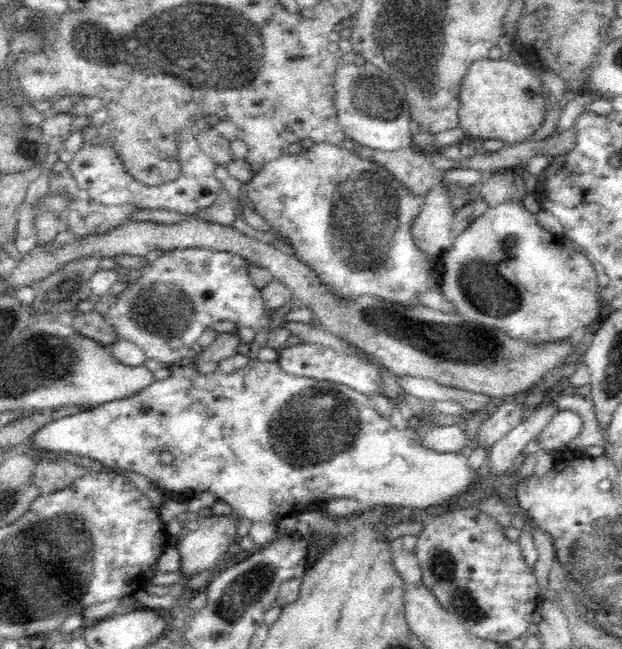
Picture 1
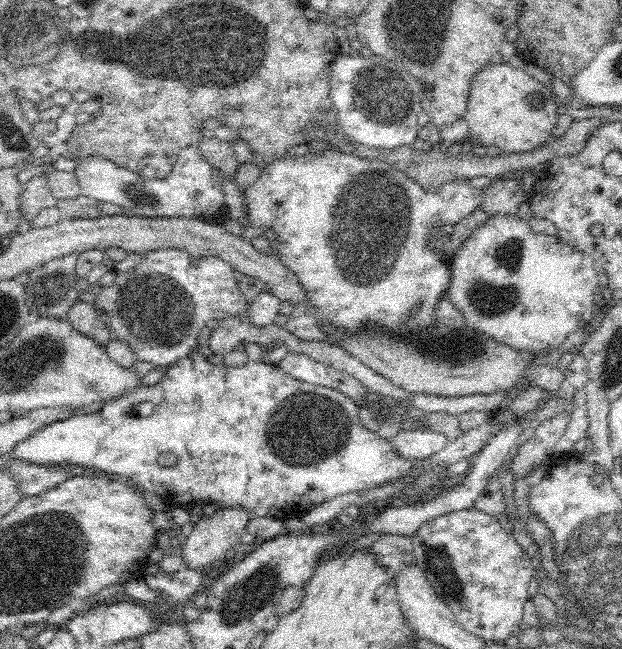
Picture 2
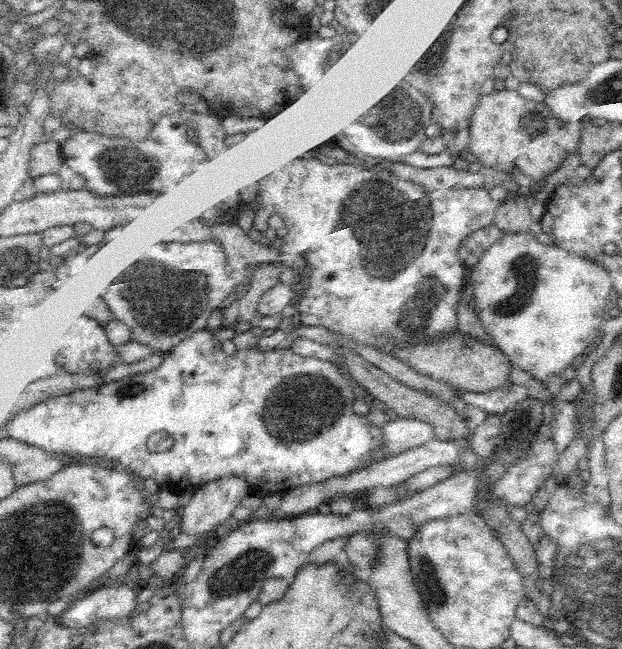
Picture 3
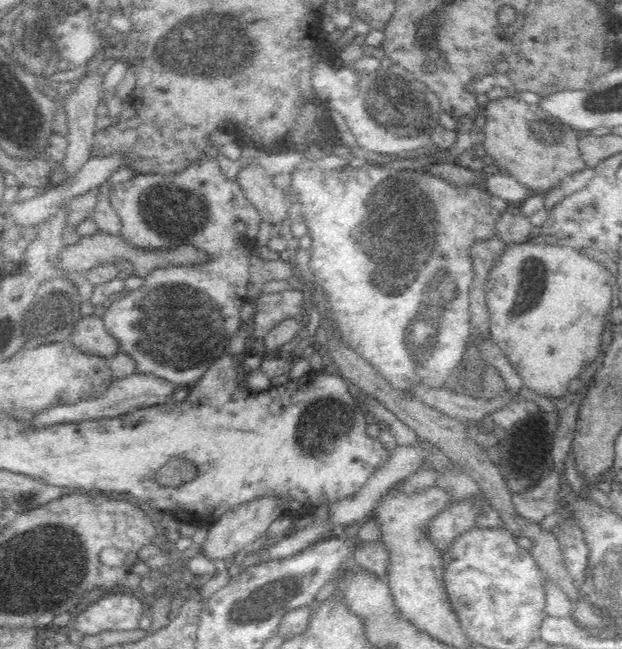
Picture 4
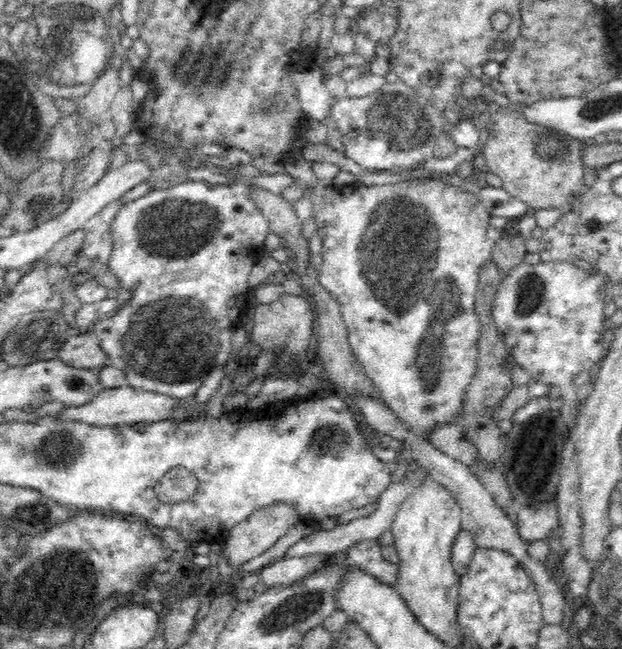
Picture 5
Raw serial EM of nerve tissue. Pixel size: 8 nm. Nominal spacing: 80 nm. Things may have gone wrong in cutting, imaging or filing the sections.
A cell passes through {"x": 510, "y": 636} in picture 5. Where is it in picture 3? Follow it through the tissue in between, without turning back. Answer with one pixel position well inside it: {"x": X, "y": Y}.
{"x": 466, "y": 576}

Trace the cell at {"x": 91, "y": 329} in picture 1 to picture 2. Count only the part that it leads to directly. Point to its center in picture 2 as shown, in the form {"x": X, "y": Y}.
{"x": 84, "y": 317}

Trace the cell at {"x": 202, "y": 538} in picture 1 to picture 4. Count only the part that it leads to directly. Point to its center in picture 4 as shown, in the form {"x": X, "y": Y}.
{"x": 228, "y": 536}

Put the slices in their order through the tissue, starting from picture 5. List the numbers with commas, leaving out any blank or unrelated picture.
5, 4, 3, 2, 1

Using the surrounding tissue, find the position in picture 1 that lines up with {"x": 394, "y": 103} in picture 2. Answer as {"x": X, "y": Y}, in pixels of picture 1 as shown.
{"x": 391, "y": 104}

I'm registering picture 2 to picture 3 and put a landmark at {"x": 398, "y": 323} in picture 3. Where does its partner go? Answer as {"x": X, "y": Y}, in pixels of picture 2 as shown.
{"x": 391, "y": 337}

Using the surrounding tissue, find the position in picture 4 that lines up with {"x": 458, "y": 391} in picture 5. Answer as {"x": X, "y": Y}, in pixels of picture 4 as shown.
{"x": 447, "y": 379}

